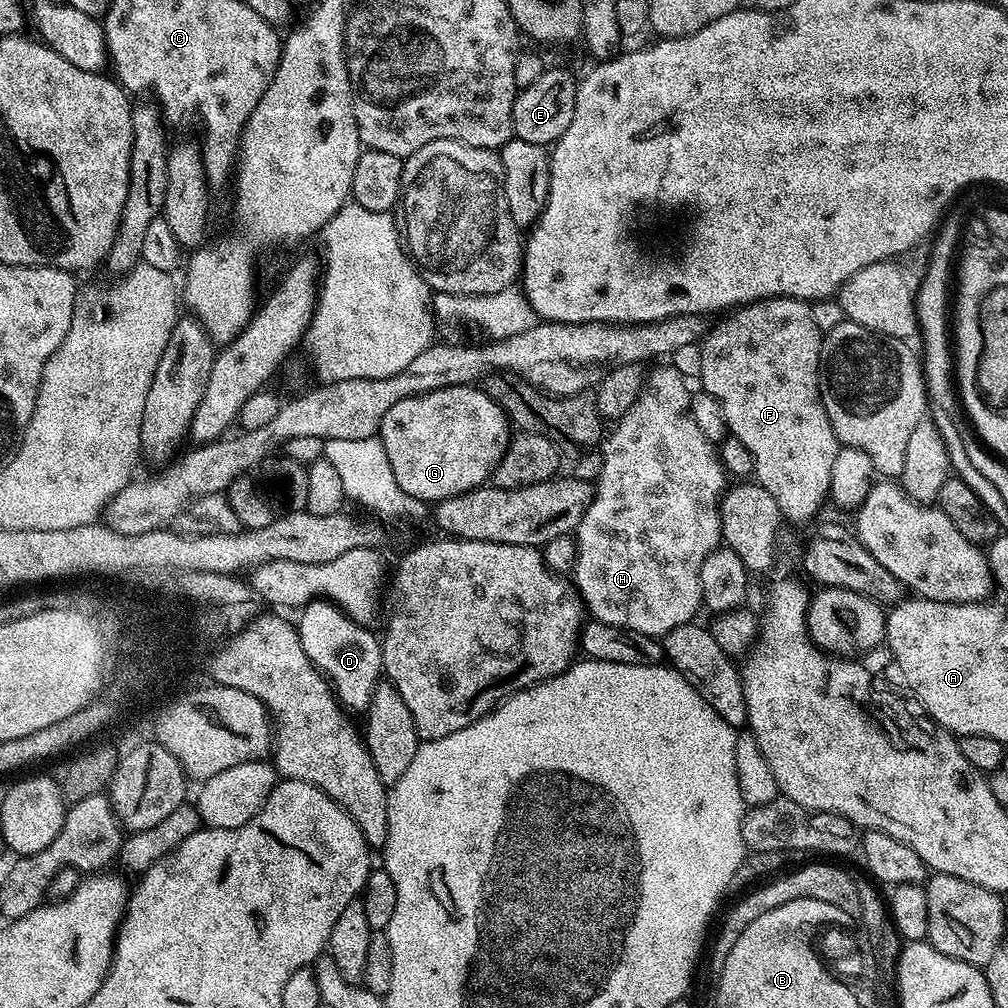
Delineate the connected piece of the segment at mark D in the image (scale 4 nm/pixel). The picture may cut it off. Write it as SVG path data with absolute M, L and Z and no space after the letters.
M321 599L311 600L299 609L296 633L300 636L302 648L306 650L306 658L310 658L316 669L328 679L329 684L336 691L336 698L344 705L345 709L353 713L363 713L370 706L372 695L376 687L382 682L384 671L384 649L379 635L376 636L371 631L371 627L354 622L348 615L332 601Z

